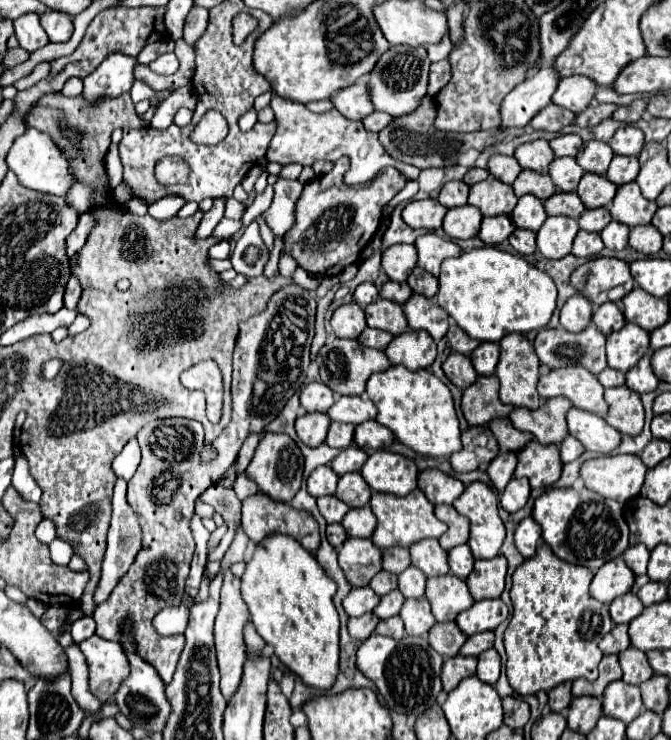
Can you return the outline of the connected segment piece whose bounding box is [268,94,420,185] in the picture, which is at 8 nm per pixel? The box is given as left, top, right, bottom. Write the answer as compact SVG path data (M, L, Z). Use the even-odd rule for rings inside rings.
M278 94L272 96L270 106L272 106L276 122L278 122L278 130L276 130L276 134L270 142L270 148L268 148L270 162L278 162L282 166L286 166L290 162L300 162L302 166L312 166L316 160L336 162L340 156L348 156L350 169L344 179L348 185L368 182L382 168L388 168L388 166L402 170L402 174L406 174L408 180L416 180L420 174L420 170L416 166L410 166L410 164L404 164L404 162L392 158L384 150L384 146L378 142L378 134L364 130L364 126L360 122L344 118L342 114L338 114L338 110L326 112L326 114L314 114L304 104L282 98Z

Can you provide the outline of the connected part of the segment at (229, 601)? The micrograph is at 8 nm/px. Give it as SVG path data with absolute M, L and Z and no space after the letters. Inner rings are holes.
M230 570L222 572L222 596L220 596L220 612L216 616L216 626L214 626L214 642L216 642L216 658L218 658L218 668L220 668L220 690L228 698L234 694L234 688L238 688L238 682L242 678L242 666L244 666L244 638L242 638L242 628L248 620L248 610L240 594L240 578L236 578Z

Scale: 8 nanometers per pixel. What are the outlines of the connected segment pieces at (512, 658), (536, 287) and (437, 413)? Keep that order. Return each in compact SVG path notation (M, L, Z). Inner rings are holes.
M540 542L536 554L530 560L524 560L512 574L512 618L504 632L504 644L508 654L506 678L516 694L528 696L540 690L548 692L554 686L576 678L586 678L594 682L594 678L598 676L598 662L602 660L598 642L610 632L610 612L606 604L590 596L588 586L592 578L594 572L590 568L562 562L560 558L550 554L550 548L544 542Z
M492 246L474 248L456 258L444 260L438 282L440 288L436 300L440 308L444 308L470 338L478 338L480 342L498 342L512 332L522 334L530 330L542 330L550 322L550 316L556 308L556 286L546 272L538 270L536 266L530 266L520 256L502 252Z
M390 366L384 372L370 376L366 384L368 398L376 404L376 420L390 428L392 434L410 450L424 456L450 456L462 448L460 442L460 424L454 410L452 394L448 386L438 380L430 370L410 372L404 366Z

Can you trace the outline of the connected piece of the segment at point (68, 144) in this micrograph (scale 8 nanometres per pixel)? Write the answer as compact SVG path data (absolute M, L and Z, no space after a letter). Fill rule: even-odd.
M128 92L112 98L110 102L98 102L98 106L82 106L82 96L66 98L62 94L48 94L46 98L42 98L42 102L38 102L38 106L34 106L26 120L36 130L50 134L50 138L54 138L54 142L58 142L58 146L66 150L70 162L74 160L76 180L92 184L104 182L102 158L110 146L110 134L118 128L146 128L146 124L136 116Z

